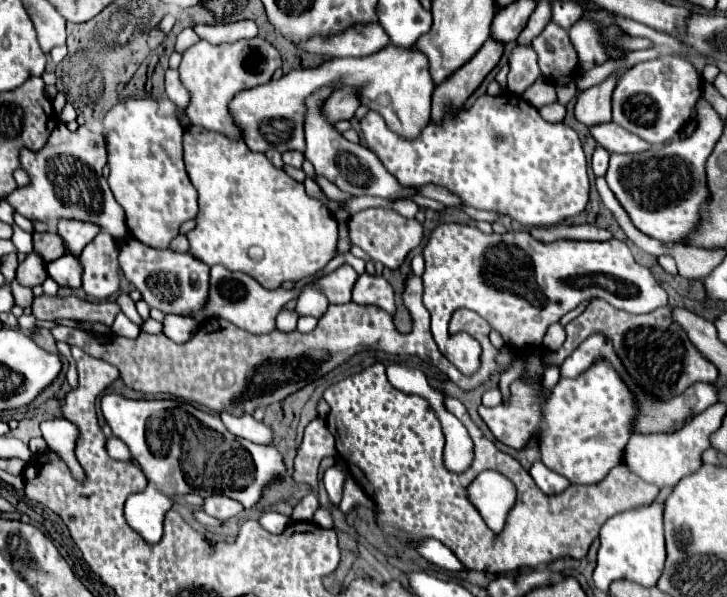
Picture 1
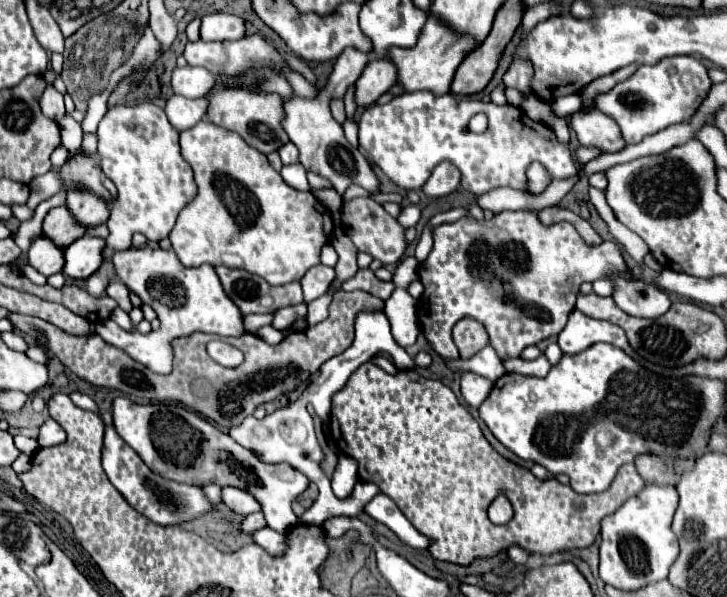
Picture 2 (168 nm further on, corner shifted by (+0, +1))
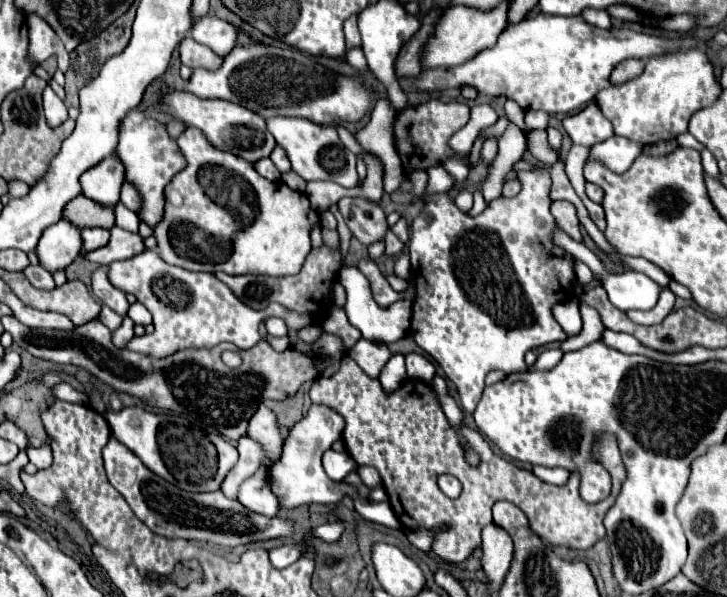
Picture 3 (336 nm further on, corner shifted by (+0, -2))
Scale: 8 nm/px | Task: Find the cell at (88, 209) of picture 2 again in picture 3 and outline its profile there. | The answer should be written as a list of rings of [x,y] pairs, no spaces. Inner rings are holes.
[[[116,155],[100,161],[94,169],[80,177],[82,195],[102,205],[116,205],[120,201],[120,187],[124,183],[124,165],[116,161]]]

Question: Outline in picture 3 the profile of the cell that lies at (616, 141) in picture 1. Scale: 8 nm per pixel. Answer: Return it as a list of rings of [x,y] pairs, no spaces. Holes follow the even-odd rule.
[[[594,101],[580,113],[566,117],[562,121],[562,127],[566,129],[566,133],[570,135],[570,139],[574,143],[588,145],[588,147],[592,147],[600,141],[606,141],[608,137],[614,135],[612,123],[602,115],[600,107]]]

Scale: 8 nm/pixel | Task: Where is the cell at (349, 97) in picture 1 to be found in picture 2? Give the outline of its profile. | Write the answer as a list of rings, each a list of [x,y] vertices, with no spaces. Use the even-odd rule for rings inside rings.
[[[370,60],[362,76],[356,80],[356,92],[354,92],[356,106],[374,104],[394,84],[396,84],[394,64],[388,60]]]

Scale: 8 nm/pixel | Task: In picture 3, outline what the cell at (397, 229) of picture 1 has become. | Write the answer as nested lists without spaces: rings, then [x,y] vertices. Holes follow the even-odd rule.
[[[342,197],[338,201],[338,209],[352,231],[354,237],[358,237],[360,243],[372,245],[378,239],[384,239],[388,225],[386,215],[378,207],[378,203],[368,199],[354,199],[354,197]]]

